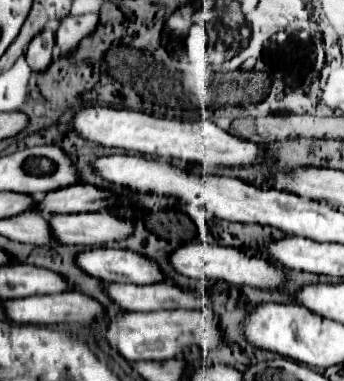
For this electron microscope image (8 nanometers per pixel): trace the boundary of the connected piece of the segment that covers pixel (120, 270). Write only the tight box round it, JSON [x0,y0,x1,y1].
[76,248,164,284]

